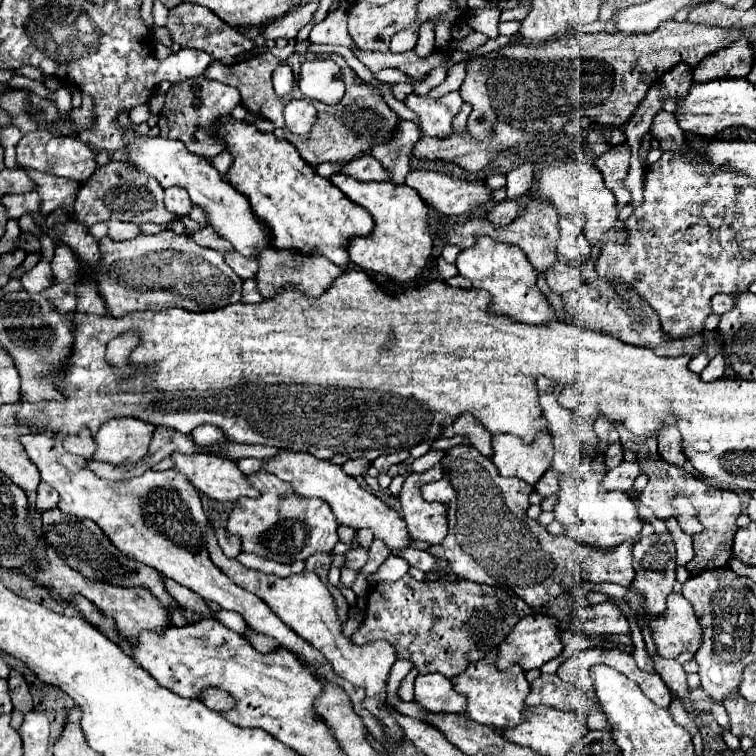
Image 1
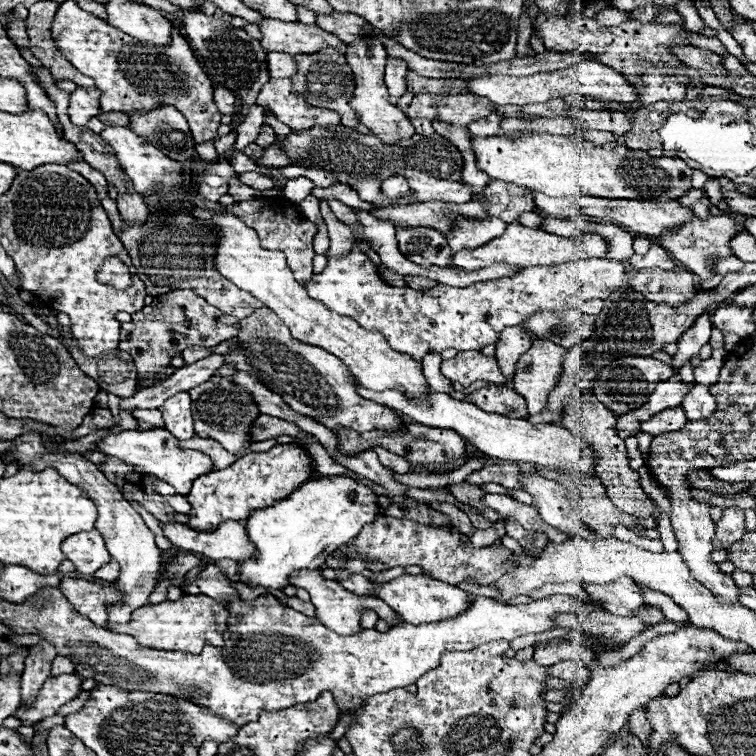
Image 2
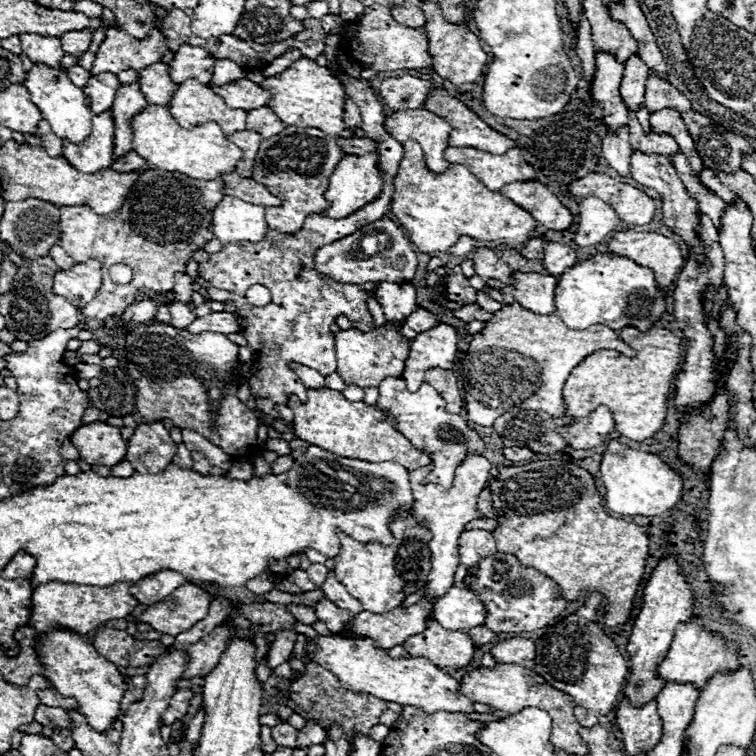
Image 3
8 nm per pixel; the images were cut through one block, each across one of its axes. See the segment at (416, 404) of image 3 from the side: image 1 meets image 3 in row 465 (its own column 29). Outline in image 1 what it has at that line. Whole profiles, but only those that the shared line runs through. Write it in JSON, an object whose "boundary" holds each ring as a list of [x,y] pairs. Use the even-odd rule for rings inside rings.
{"boundary":[[[32,432],[32,434],[20,436],[20,442],[22,442],[24,450],[28,452],[28,458],[36,464],[42,482],[50,484],[60,494],[60,502],[58,502],[60,510],[64,510],[68,514],[76,514],[80,518],[94,520],[104,530],[104,534],[114,542],[114,546],[120,552],[128,554],[128,558],[136,558],[138,562],[144,562],[146,566],[156,568],[166,578],[172,578],[178,584],[194,590],[204,600],[220,604],[220,608],[224,608],[224,610],[238,612],[252,630],[260,632],[262,636],[274,638],[282,648],[288,648],[296,656],[304,658],[304,662],[310,668],[314,668],[316,674],[320,674],[324,680],[344,688],[344,692],[350,696],[354,710],[362,718],[368,732],[384,748],[392,748],[392,744],[388,740],[384,740],[384,726],[380,726],[380,720],[376,720],[376,716],[372,712],[368,712],[362,704],[366,698],[366,692],[344,682],[332,670],[332,666],[326,662],[326,658],[314,646],[310,646],[306,640],[302,640],[296,632],[292,632],[268,608],[268,604],[262,598],[244,590],[242,586],[232,582],[224,572],[220,572],[218,566],[214,566],[214,562],[210,560],[208,548],[206,548],[208,518],[202,510],[198,492],[188,482],[188,478],[184,478],[176,470],[164,470],[164,472],[146,470],[138,478],[132,478],[126,482],[112,482],[112,480],[98,478],[88,468],[88,460],[84,456],[76,456],[76,454],[70,454],[68,450],[64,450],[60,436],[48,438],[48,434]]]}

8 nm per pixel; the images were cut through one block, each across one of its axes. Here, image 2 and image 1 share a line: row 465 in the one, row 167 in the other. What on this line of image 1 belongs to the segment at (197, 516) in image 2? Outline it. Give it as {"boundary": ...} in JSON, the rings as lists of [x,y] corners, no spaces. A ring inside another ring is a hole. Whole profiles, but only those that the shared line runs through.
{"boundary":[[[232,116],[222,120],[220,134],[226,138],[228,152],[234,156],[228,182],[250,200],[254,216],[266,224],[272,248],[296,250],[306,256],[326,256],[340,270],[348,270],[350,240],[368,236],[374,230],[372,216],[362,206],[350,202],[328,178],[318,176],[296,154],[290,142],[258,132],[254,124],[238,122]]]}

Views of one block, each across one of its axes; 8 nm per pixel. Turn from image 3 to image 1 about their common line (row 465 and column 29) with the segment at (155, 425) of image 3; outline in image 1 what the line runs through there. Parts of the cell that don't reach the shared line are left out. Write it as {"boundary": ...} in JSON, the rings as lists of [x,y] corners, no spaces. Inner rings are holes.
{"boundary":[[[42,128],[24,134],[20,142],[16,144],[18,168],[34,168],[40,172],[72,178],[76,182],[86,182],[92,176],[92,172],[96,170],[94,156],[96,154],[90,152],[90,146],[80,142],[76,136],[54,136],[52,132],[42,130]]]}

